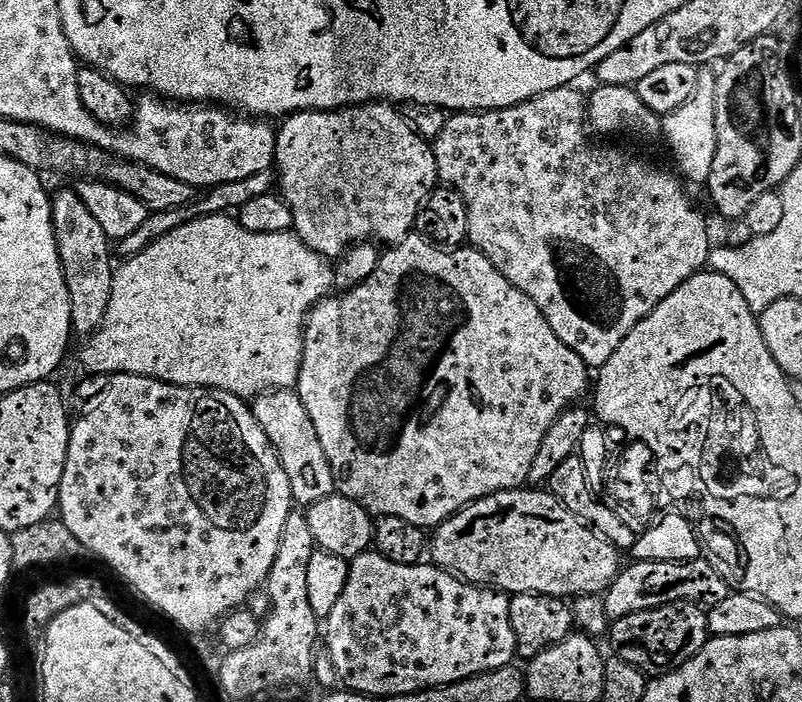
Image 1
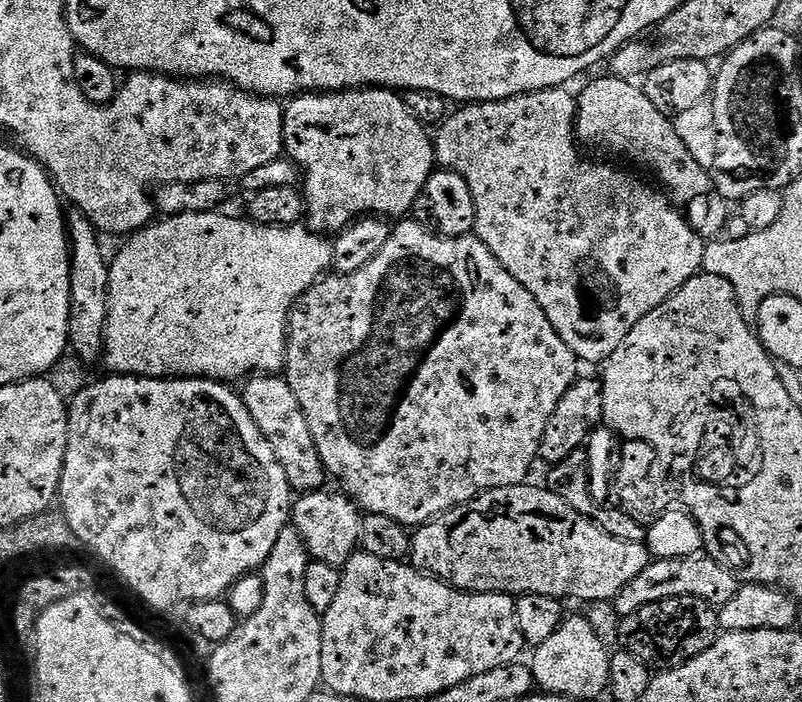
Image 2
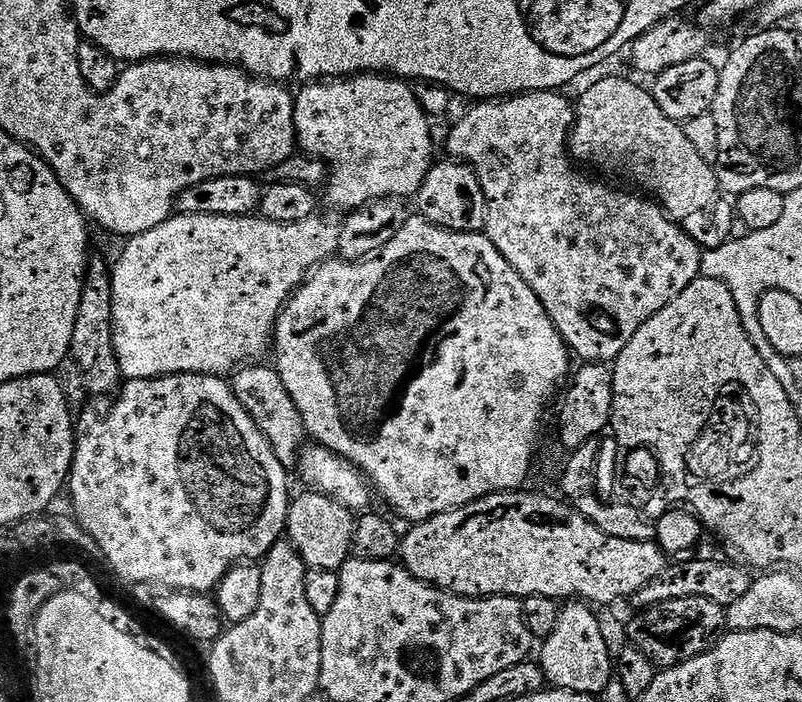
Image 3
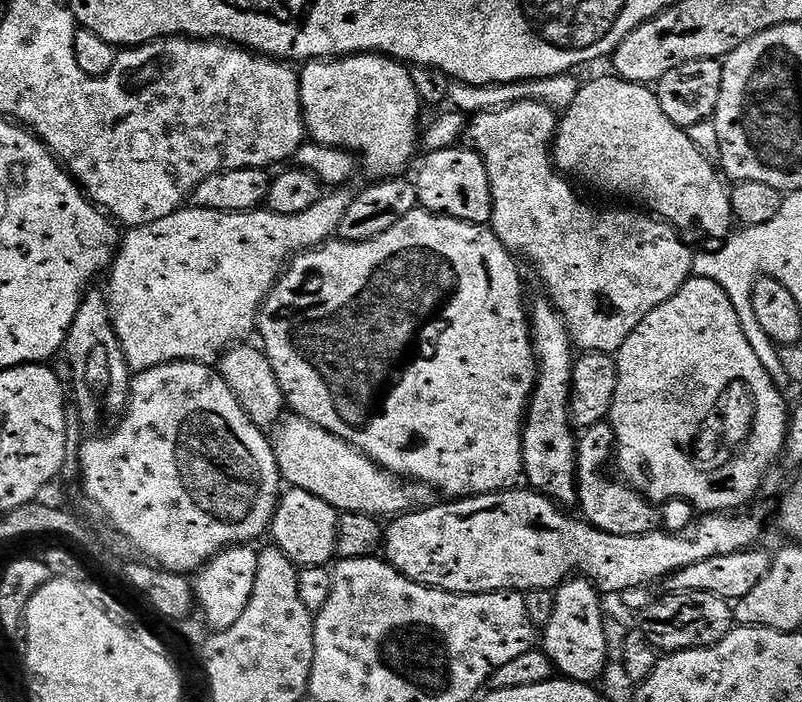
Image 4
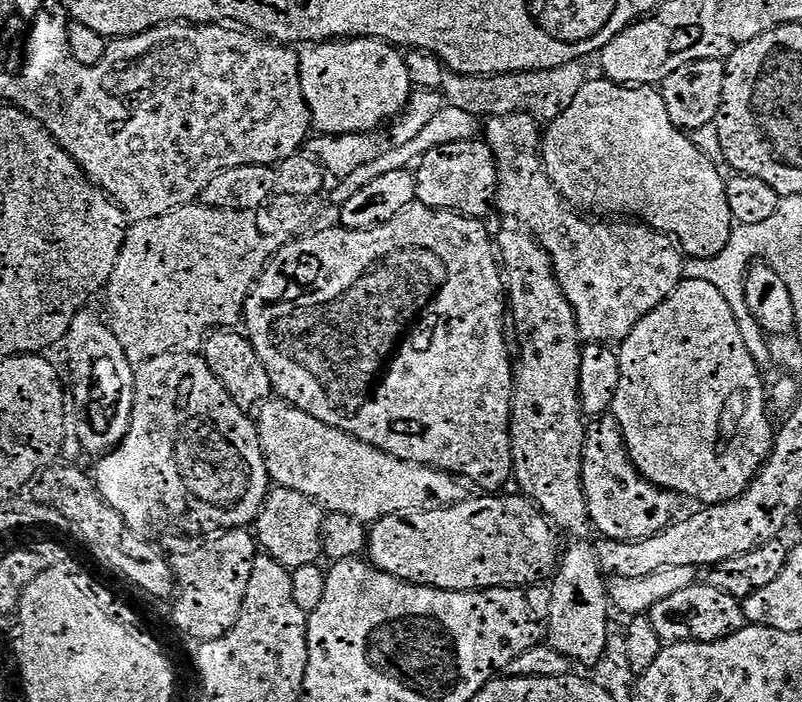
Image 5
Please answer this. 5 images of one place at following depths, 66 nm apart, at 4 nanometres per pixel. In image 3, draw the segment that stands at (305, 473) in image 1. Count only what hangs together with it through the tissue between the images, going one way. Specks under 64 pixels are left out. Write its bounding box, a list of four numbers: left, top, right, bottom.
[231,362,306,466]

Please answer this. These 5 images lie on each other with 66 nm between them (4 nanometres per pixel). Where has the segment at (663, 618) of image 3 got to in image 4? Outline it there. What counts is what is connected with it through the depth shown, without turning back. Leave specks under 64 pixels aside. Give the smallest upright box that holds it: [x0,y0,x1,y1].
[638,592,733,654]

